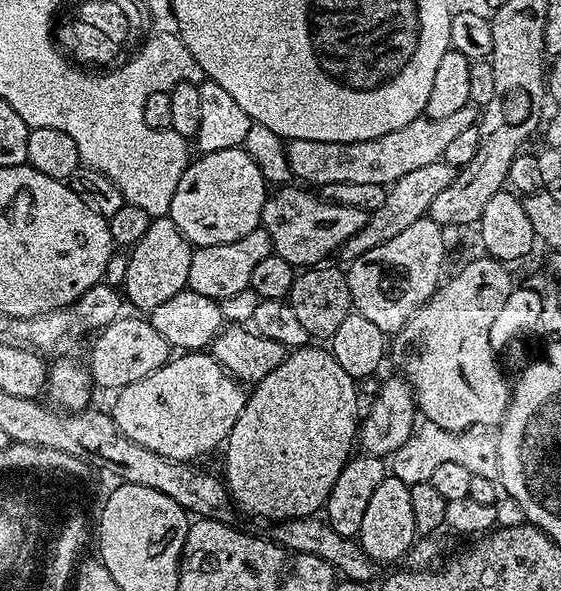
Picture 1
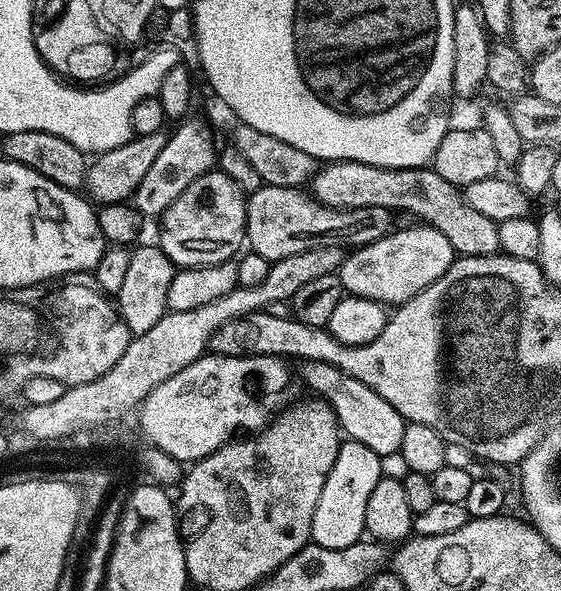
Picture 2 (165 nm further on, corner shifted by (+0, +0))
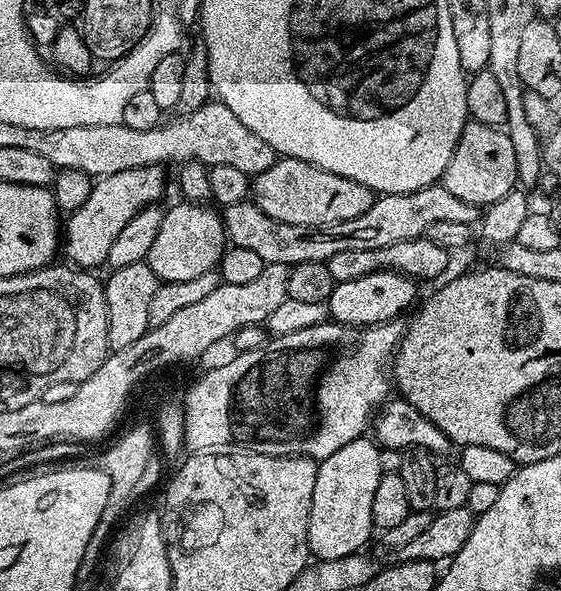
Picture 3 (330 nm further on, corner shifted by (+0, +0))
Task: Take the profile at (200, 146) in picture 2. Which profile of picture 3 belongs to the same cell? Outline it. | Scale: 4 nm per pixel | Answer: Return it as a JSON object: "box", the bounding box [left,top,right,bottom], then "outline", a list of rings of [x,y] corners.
{"box":[63,164,164,270],"outline":[[[155,164],[99,177],[92,185],[86,204],[71,213],[63,225],[63,255],[65,252],[80,270],[96,270],[99,264],[103,265],[110,254],[110,246],[114,246],[114,238],[122,234],[122,226],[126,226],[134,214],[153,207],[159,201],[156,199],[164,192],[164,172],[161,165]]]}

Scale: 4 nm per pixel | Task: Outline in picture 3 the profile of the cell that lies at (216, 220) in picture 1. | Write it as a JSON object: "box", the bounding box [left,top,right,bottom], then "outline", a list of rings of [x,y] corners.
{"box":[146,203,226,284],"outline":[[[179,203],[165,211],[162,226],[154,238],[154,246],[150,246],[146,261],[150,270],[154,270],[165,284],[186,282],[189,278],[198,278],[198,274],[213,271],[226,251],[223,215],[208,204]]]}

